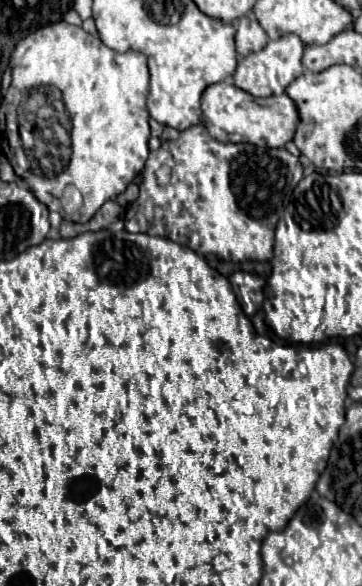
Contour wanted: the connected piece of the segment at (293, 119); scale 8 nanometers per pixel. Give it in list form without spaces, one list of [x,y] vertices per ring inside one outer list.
[[[230,82],[212,84],[202,94],[202,124],[218,142],[248,142],[254,146],[284,148],[284,144],[294,138],[298,122],[296,104],[286,94],[256,98]]]

